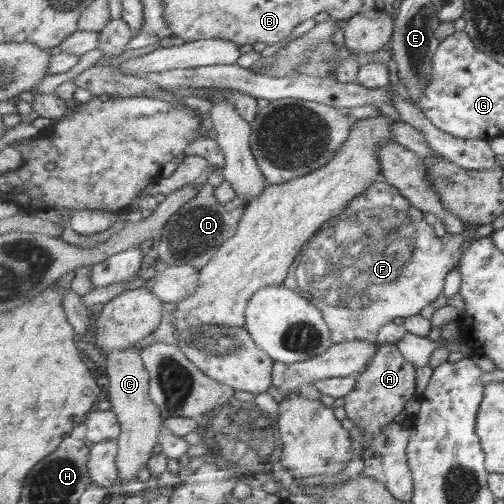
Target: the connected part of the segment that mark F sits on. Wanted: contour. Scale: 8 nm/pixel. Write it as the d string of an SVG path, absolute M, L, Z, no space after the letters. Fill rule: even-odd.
M381 178L368 192L354 198L345 212L328 220L305 244L296 257L296 263L292 264L284 285L320 307L332 330L334 343L369 341L379 344L381 328L399 316L406 319L421 314L423 308L427 308L443 294L445 278L460 263L467 240L486 238L494 232L493 226L488 224L461 234L447 232L437 237L433 225L425 221L425 215L401 195L395 186Z

